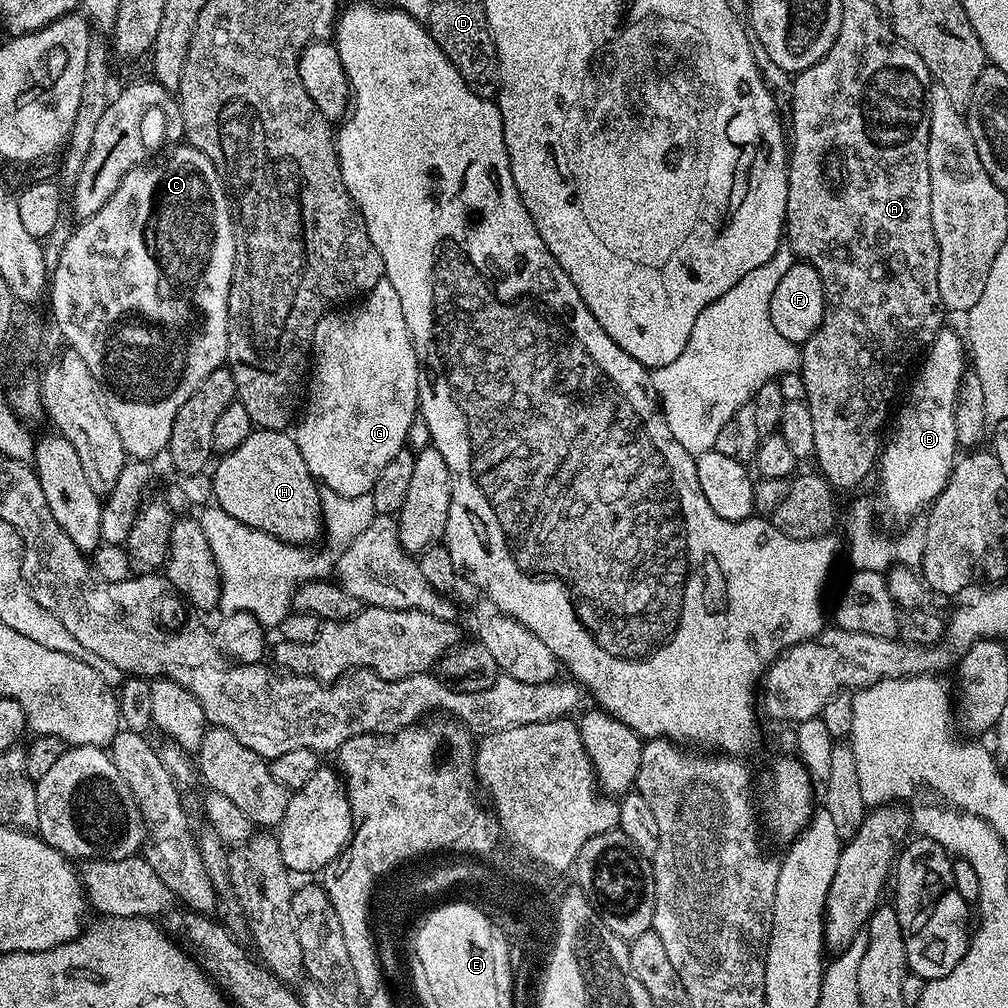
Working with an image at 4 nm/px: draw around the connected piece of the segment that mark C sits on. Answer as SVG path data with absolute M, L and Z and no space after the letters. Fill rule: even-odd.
M183 146L176 148L161 164L145 162L132 168L126 178L110 194L110 202L98 210L89 220L79 221L75 225L69 241L58 261L58 266L50 271L50 298L52 294L52 316L56 319L56 328L64 335L69 349L86 362L86 370L98 382L104 391L104 401L110 410L110 418L114 422L114 430L118 430L118 438L122 438L122 446L129 457L147 461L148 456L156 456L165 451L170 442L170 430L174 430L174 418L178 418L178 410L186 406L186 398L198 390L198 382L206 378L216 368L225 367L228 359L228 299L232 275L236 265L236 229L234 212L230 207L230 197L224 187L214 162L206 158L197 148Z

